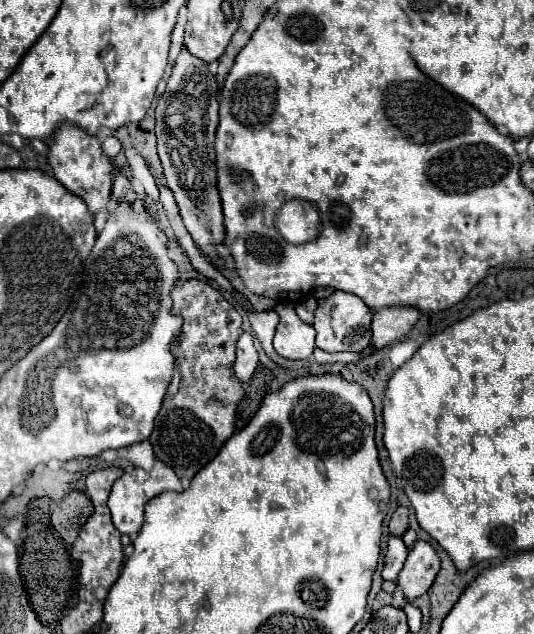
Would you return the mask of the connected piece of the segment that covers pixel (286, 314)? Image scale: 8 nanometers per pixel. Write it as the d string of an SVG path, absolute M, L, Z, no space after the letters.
M277 304L279 324L273 338L273 348L287 360L305 360L315 348L315 330L311 324L299 320L291 304Z

